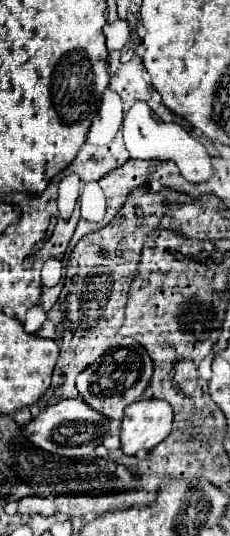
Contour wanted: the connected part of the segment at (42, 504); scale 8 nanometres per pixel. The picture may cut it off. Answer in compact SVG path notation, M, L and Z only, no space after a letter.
M24 497L18 501L18 513L20 515L42 515L52 517L58 513L56 505L46 497Z

